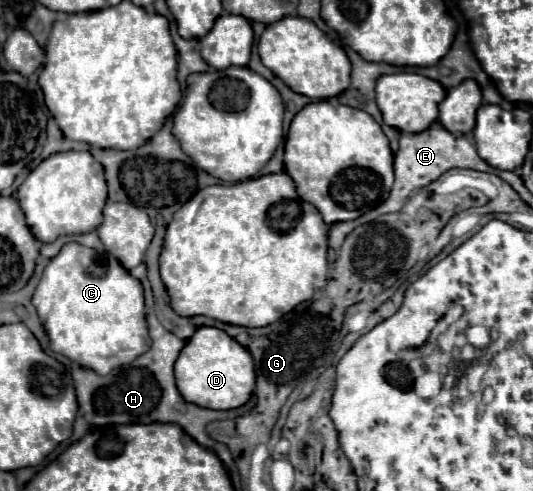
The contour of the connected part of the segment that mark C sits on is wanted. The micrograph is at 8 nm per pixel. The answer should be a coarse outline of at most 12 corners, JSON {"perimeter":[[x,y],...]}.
{"perimeter":[[68,242],[32,304],[104,376],[150,350],[142,284]]}

